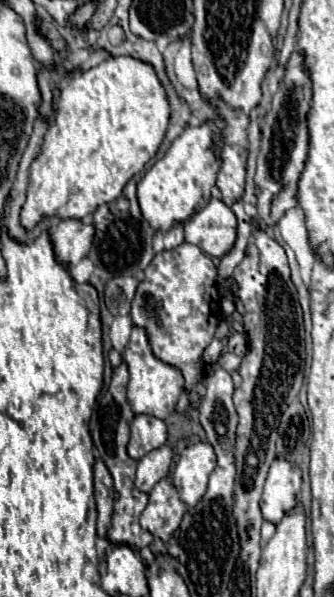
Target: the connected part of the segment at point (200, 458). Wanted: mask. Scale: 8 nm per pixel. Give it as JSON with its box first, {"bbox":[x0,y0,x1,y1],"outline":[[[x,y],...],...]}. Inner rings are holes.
{"bbox":[172,443,216,505],"outline":[[[194,443],[186,447],[174,467],[172,483],[186,505],[196,505],[208,487],[208,479],[216,467],[216,453],[210,443]]]}

